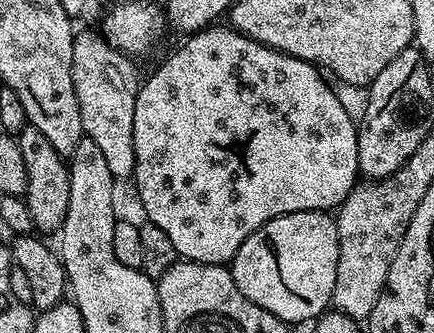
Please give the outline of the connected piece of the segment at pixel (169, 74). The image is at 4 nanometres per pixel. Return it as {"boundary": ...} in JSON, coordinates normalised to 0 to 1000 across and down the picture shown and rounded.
{"boundary":[[[512,78],[468,84],[461,96],[431,105],[422,117],[429,123],[339,240],[334,231],[332,249],[320,261],[309,345],[313,498],[304,550],[318,562],[318,601],[336,634],[334,658],[369,679],[369,691],[387,703],[387,718],[417,778],[521,799],[537,784],[558,730],[627,655],[675,637],[749,637],[776,628],[797,586],[813,571],[829,520],[820,360],[818,351],[806,351],[806,336],[788,315],[786,294],[760,267],[763,243],[707,180],[608,138],[528,78],[502,81]]]}

